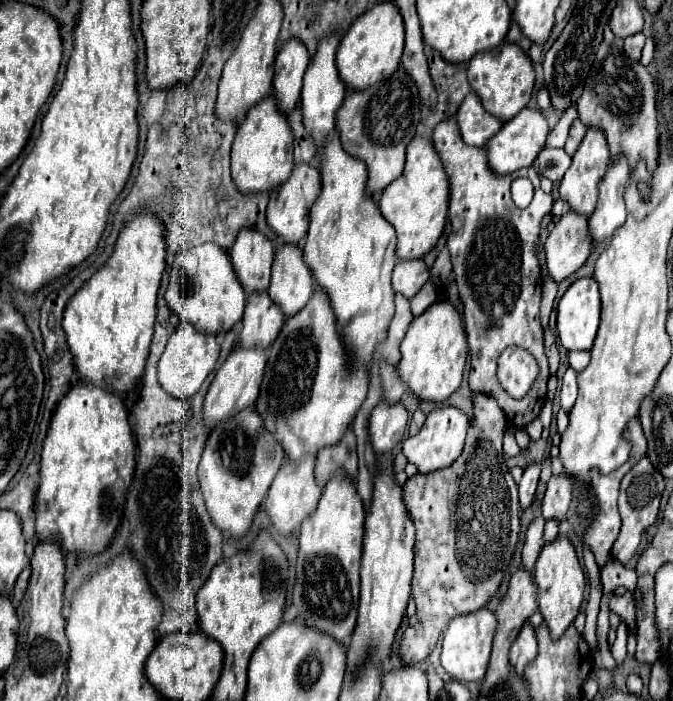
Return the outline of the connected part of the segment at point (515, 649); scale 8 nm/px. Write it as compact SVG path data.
M525 623L519 637L515 639L515 643L511 647L511 655L509 655L509 659L511 659L509 663L515 671L515 675L523 675L535 657L537 657L535 633L533 633L533 627L529 623Z

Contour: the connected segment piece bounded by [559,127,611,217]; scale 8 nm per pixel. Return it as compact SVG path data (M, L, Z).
M589 127L581 145L579 145L579 149L577 149L577 153L573 155L571 167L567 169L567 173L563 175L561 185L559 185L561 199L565 199L573 211L587 215L587 217L593 213L595 203L597 203L597 185L599 185L599 181L601 181L601 177L607 169L609 159L611 159L611 155L609 155L605 133L597 131L597 127Z

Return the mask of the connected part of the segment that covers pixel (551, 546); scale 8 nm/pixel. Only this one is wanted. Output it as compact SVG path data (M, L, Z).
M557 537L555 541L547 543L541 553L539 559L535 563L535 571L533 571L535 583L539 587L539 611L545 619L545 623L549 625L551 637L559 639L565 629L573 623L573 619L579 613L581 601L583 601L583 589L585 589L585 575L583 569L579 565L579 559L575 555L575 547L571 545L571 541L567 537Z

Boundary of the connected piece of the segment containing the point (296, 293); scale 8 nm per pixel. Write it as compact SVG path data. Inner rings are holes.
M285 243L281 249L277 249L273 259L273 275L267 291L269 297L289 317L309 301L313 291L313 275L309 275L309 267L305 267L301 249L289 247L289 243Z

